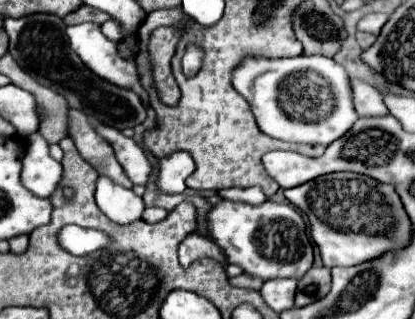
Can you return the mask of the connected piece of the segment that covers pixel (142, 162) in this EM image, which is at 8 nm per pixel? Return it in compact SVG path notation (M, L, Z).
M99 125L97 127L97 133L113 145L115 155L117 155L121 167L125 169L125 173L129 175L129 179L135 185L147 185L153 167L151 167L145 151L133 139L125 137L121 131L117 131L113 127Z

